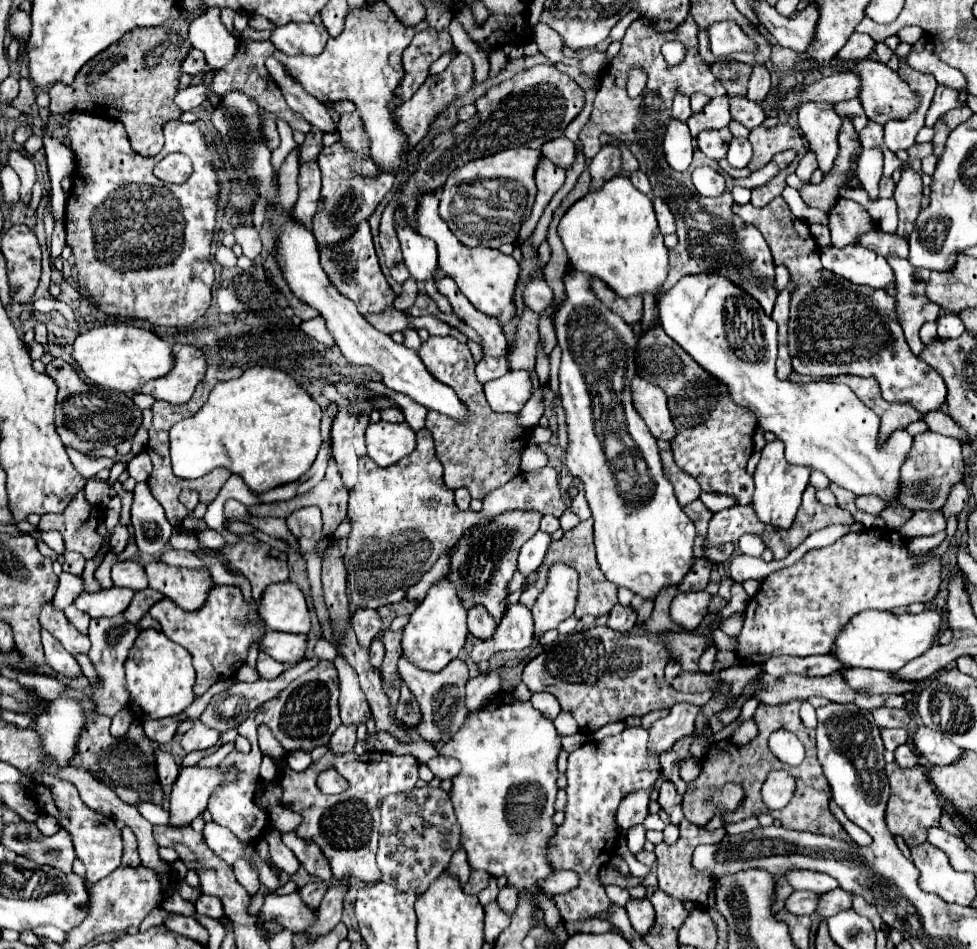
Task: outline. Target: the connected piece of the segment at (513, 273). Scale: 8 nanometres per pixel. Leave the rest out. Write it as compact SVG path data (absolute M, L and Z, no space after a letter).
M424 192L424 196L420 196L418 206L416 206L416 230L422 236L428 236L436 242L440 270L456 280L458 288L474 304L476 310L496 318L500 322L500 326L514 320L514 316L516 316L514 290L518 284L520 266L512 256L506 256L500 250L482 248L482 246L480 248L464 248L464 244L460 244L460 240L452 234L448 224L438 214L436 192Z

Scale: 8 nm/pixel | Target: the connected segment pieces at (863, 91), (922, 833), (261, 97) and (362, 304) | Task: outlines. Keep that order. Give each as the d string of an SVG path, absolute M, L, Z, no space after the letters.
M866 58L866 60L852 62L852 66L842 68L842 70L848 70L848 72L854 72L856 76L860 76L858 98L860 98L862 108L870 120L884 124L886 120L892 120L892 118L904 118L916 108L916 96L912 94L908 84L904 84L904 80L900 80L896 76L896 72L890 70L886 64Z
M894 764L894 810L888 810L888 830L892 834L900 834L908 846L918 846L926 840L926 830L940 824L940 816L942 808L926 776L926 768L918 764L914 768L902 770Z
M242 38L234 60L232 60L228 66L224 66L224 68L216 74L216 78L214 78L214 82L212 82L212 90L214 90L218 96L224 96L224 94L230 92L230 90L242 90L242 92L248 94L250 98L258 100L258 104L260 104L264 110L276 114L278 118L286 120L288 124L294 122L294 128L296 128L296 130L302 130L302 132L306 134L312 126L310 126L308 122L304 122L304 120L294 120L292 110L288 108L288 104L284 104L284 96L282 96L278 84L272 80L272 76L268 76L268 70L264 68L264 60L266 60L268 56L272 56L272 52L274 52L274 44L272 44L270 40L246 40L246 38Z
M364 222L358 226L358 230L354 232L352 238L348 238L344 244L336 244L334 248L320 248L320 260L322 264L334 264L334 286L352 302L356 302L360 314L366 312L382 312L386 306L390 306L396 298L396 294L392 292L392 288L388 286L376 252L374 252L374 244L372 244L372 234L370 234L370 226Z

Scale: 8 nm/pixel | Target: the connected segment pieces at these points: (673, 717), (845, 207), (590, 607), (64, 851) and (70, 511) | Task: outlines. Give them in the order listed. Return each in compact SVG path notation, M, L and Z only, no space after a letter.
M684 702L674 704L670 708L670 714L654 722L652 728L648 730L650 732L650 742L648 742L650 752L662 754L664 750L670 750L678 738L692 734L698 712L700 712L698 706L684 704Z
M840 198L828 214L832 244L842 248L848 244L856 244L858 236L874 228L870 214L854 200Z
M592 518L582 520L578 526L574 526L572 530L568 530L560 540L556 540L556 542L550 544L548 554L546 554L546 558L544 558L544 564L538 568L538 572L540 572L538 582L536 582L534 586L530 586L528 590L524 590L522 596L520 596L520 602L522 602L524 606L532 608L532 604L536 602L536 598L540 596L542 588L544 588L546 582L548 582L548 568L552 568L552 564L556 564L556 562L568 564L568 566L574 568L574 570L578 572L578 576L580 576L580 580L578 580L578 600L576 600L576 610L574 610L574 616L576 616L578 620L580 620L582 616L586 616L586 614L592 614L592 616L598 618L598 616L608 614L608 612L614 608L614 604L618 602L618 588L616 588L616 584L604 580L604 574L600 572L600 568L598 568L598 564L596 564L596 552L594 552L594 542L592 542Z
M10 824L4 828L2 844L20 856L28 856L30 860L36 860L40 864L56 866L62 872L72 872L72 862L76 854L72 838L66 830L60 830L54 836L44 836L38 832L36 824Z
M80 490L62 514L40 516L38 528L40 530L58 530L64 536L66 550L80 552L88 560L102 546L102 536L98 534L102 516L104 516L102 508L92 506L86 500L84 490Z

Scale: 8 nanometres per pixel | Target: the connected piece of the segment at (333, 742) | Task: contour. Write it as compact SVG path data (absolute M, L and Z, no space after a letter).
M354 724L338 726L338 730L332 734L332 738L328 742L328 746L338 754L352 750L354 744L356 744L356 726Z

